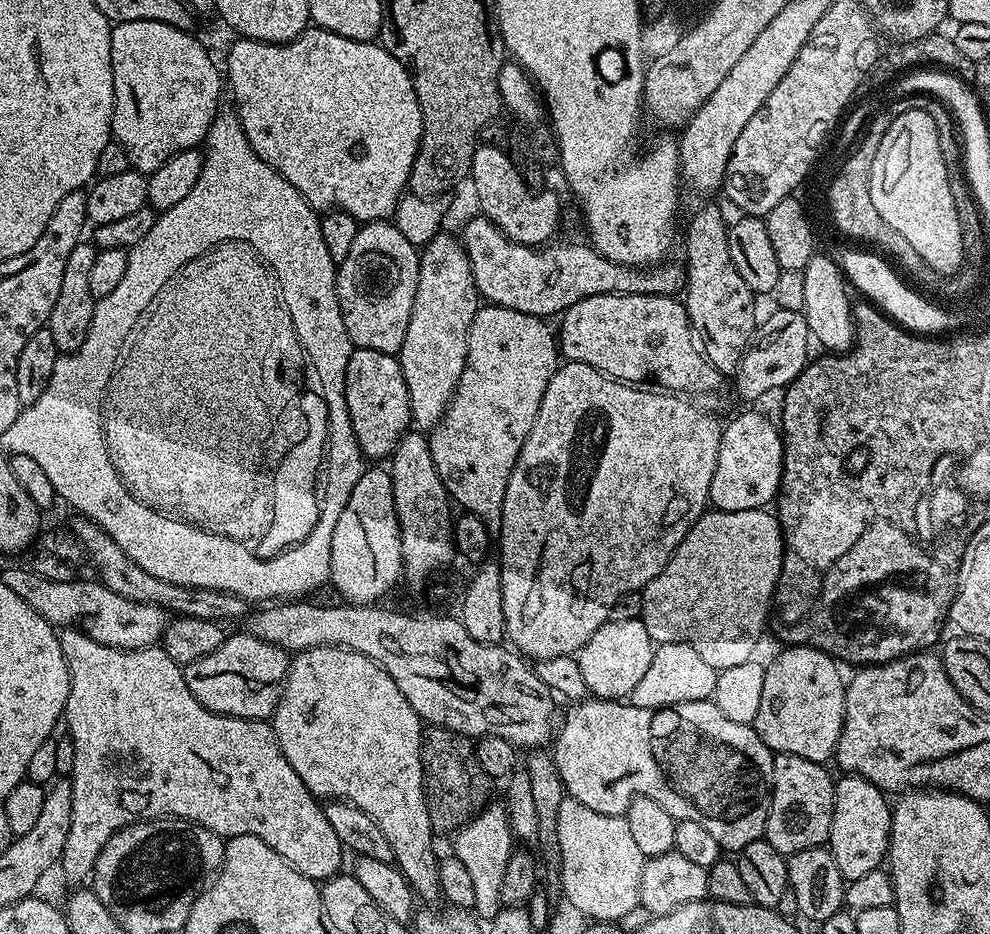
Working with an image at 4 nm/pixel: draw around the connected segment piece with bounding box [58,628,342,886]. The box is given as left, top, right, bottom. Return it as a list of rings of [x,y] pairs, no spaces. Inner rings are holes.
[[[65,628],[59,633],[62,654],[68,663],[68,673],[70,674],[70,694],[64,707],[63,723],[68,723],[66,734],[74,742],[74,766],[72,767],[72,797],[74,798],[74,807],[70,814],[70,834],[66,834],[66,846],[62,850],[58,861],[58,868],[64,871],[66,879],[72,883],[72,886],[80,886],[91,877],[98,854],[102,854],[102,846],[110,842],[110,838],[118,830],[122,830],[127,824],[137,824],[140,820],[162,820],[165,818],[179,818],[189,820],[198,826],[206,826],[215,836],[253,836],[262,838],[266,846],[270,846],[298,874],[306,874],[306,878],[323,882],[331,880],[333,876],[341,871],[340,852],[342,845],[338,834],[330,827],[330,822],[326,822],[326,814],[322,807],[321,801],[312,795],[312,792],[294,774],[294,766],[286,762],[286,754],[276,741],[276,735],[272,729],[271,723],[263,720],[243,720],[237,716],[223,716],[217,712],[206,710],[202,702],[194,698],[190,686],[184,677],[184,668],[176,664],[170,658],[170,654],[164,652],[163,647],[153,646],[151,648],[111,648],[102,646],[94,642],[86,634],[76,631],[75,628]]]

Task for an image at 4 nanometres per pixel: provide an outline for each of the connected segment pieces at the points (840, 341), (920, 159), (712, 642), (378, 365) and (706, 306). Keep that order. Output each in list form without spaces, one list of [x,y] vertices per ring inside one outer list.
[[[814,254],[806,262],[802,278],[802,299],[806,301],[804,307],[804,321],[808,327],[811,339],[816,340],[832,354],[843,354],[853,347],[856,339],[856,325],[852,322],[853,301],[848,301],[849,285],[831,255],[820,256]]]
[[[908,108],[905,112],[896,112],[892,117],[890,126],[884,132],[882,142],[878,146],[878,154],[875,155],[874,166],[870,173],[870,199],[874,202],[875,209],[882,214],[882,218],[898,230],[917,252],[924,252],[927,260],[932,260],[935,268],[956,268],[956,260],[960,260],[960,228],[956,228],[956,212],[952,212],[952,196],[948,196],[948,184],[944,184],[944,164],[940,164],[940,148],[936,148],[936,123],[935,115],[923,112],[920,108]]]
[[[764,508],[705,511],[686,538],[682,538],[670,562],[666,562],[664,569],[642,590],[644,601],[640,619],[644,621],[646,634],[650,634],[656,644],[686,642],[686,646],[694,646],[695,652],[718,670],[753,659],[764,623],[770,620],[783,561],[784,535],[780,533],[780,521],[771,511]]]
[[[353,347],[350,354],[350,366],[346,366],[346,410],[350,410],[350,426],[354,426],[354,438],[358,438],[358,446],[369,461],[380,462],[391,457],[400,437],[409,431],[412,424],[410,410],[410,394],[406,394],[406,378],[402,378],[400,361],[391,352],[366,350]]]
[[[716,204],[702,205],[689,218],[688,229],[684,232],[683,259],[686,261],[686,283],[682,303],[688,311],[688,321],[692,323],[692,331],[706,359],[722,374],[735,374],[758,327],[758,315],[756,316],[757,297],[750,290],[750,286],[742,282],[742,274],[734,270],[734,258],[730,258],[728,230],[729,225],[726,220],[724,224],[724,216]]]

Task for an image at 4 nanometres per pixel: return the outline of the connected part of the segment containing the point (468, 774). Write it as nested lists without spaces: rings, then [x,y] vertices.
[[[427,725],[421,731],[420,757],[424,768],[425,800],[433,831],[438,834],[455,833],[489,803],[492,779],[482,770],[473,741],[448,728]]]

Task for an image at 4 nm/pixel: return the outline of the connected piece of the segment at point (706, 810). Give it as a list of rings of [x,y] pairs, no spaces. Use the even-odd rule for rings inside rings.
[[[587,698],[573,703],[569,708],[572,709],[565,716],[563,713],[562,719],[555,729],[554,743],[551,745],[550,753],[561,782],[564,784],[564,791],[571,799],[582,802],[582,806],[590,806],[590,810],[598,810],[598,814],[623,816],[627,812],[633,796],[654,798],[654,802],[659,802],[676,821],[689,820],[700,823],[724,850],[728,850],[728,848],[739,850],[745,848],[750,842],[763,837],[764,827],[768,821],[768,811],[772,805],[772,757],[774,753],[771,748],[764,745],[753,725],[733,722],[732,719],[726,718],[726,714],[722,714],[722,710],[718,710],[718,706],[711,700],[682,702],[672,708],[658,708],[653,711],[651,708],[634,706],[631,702]]]

